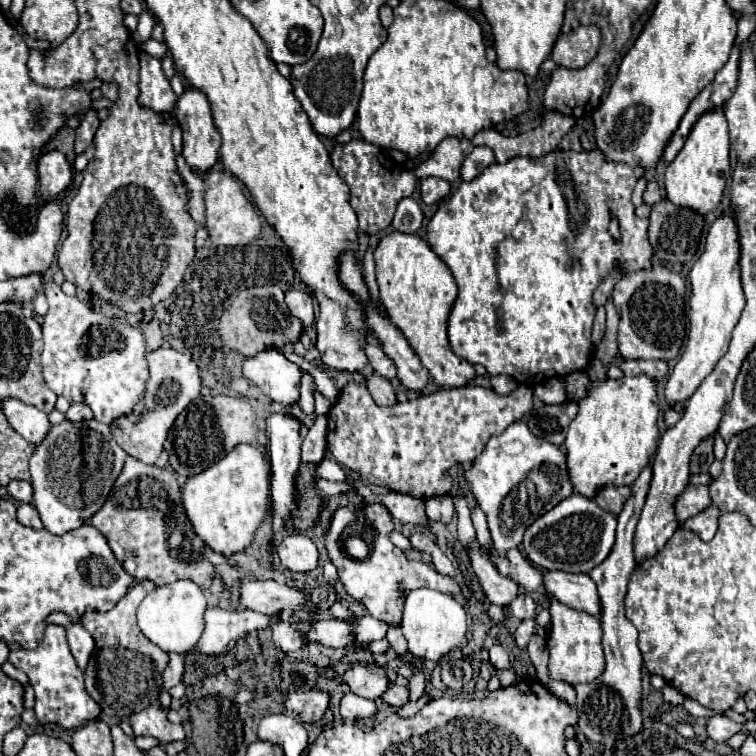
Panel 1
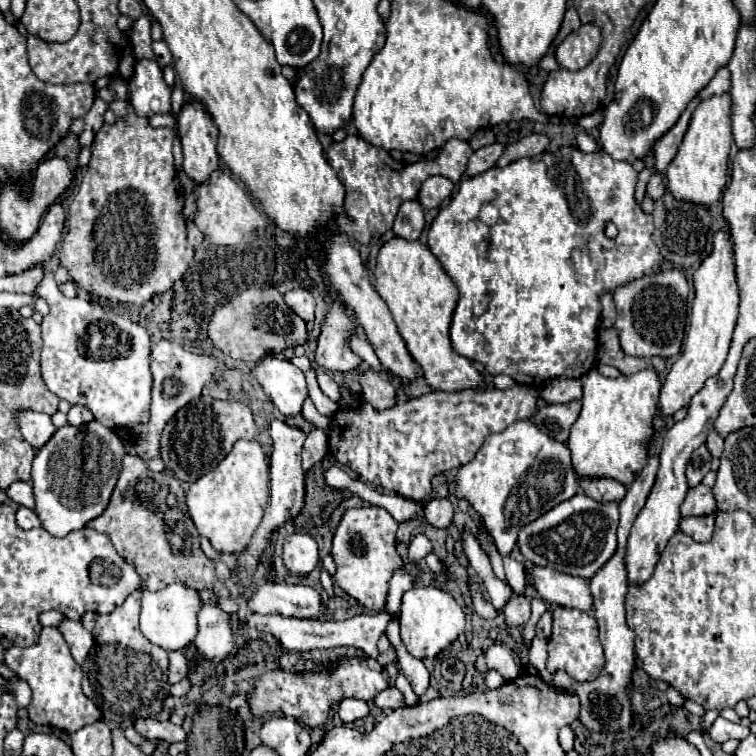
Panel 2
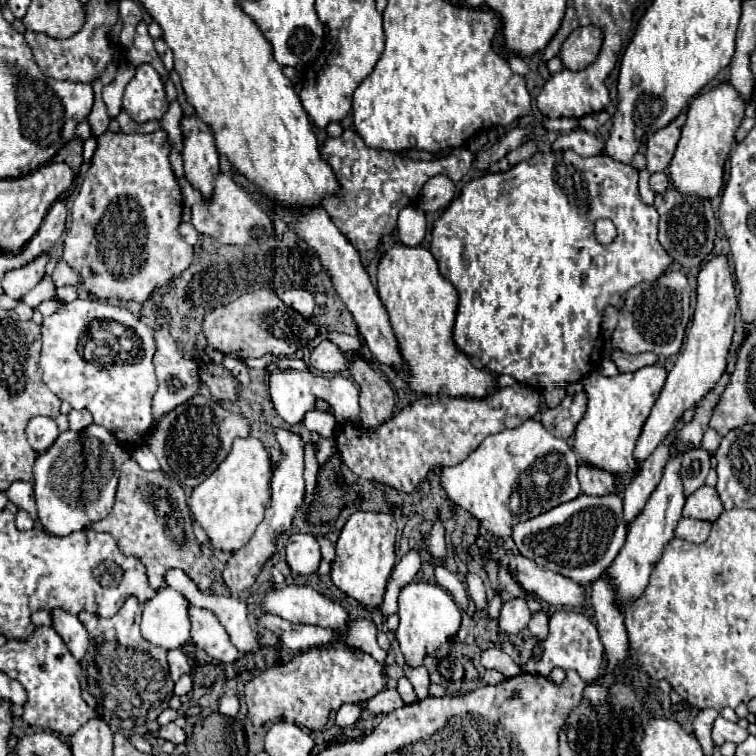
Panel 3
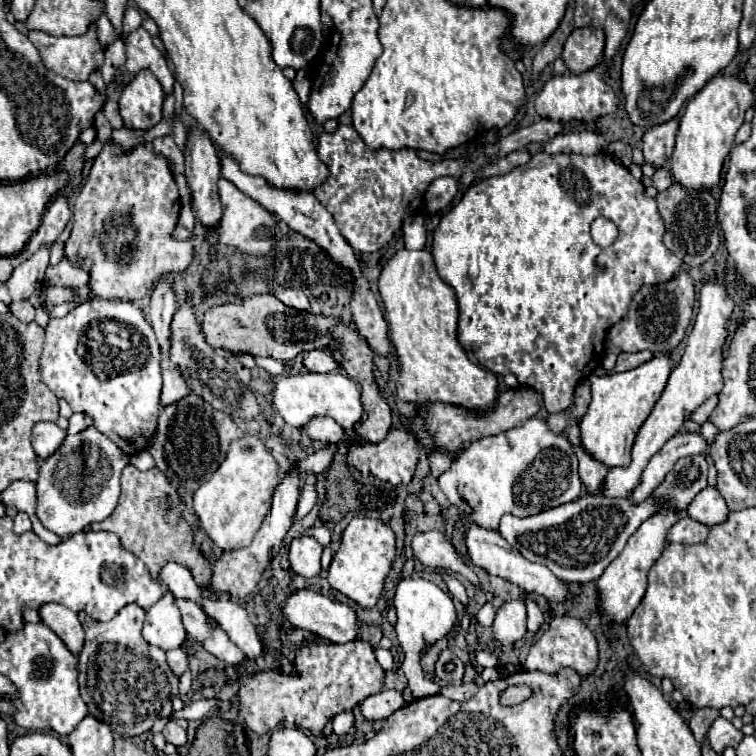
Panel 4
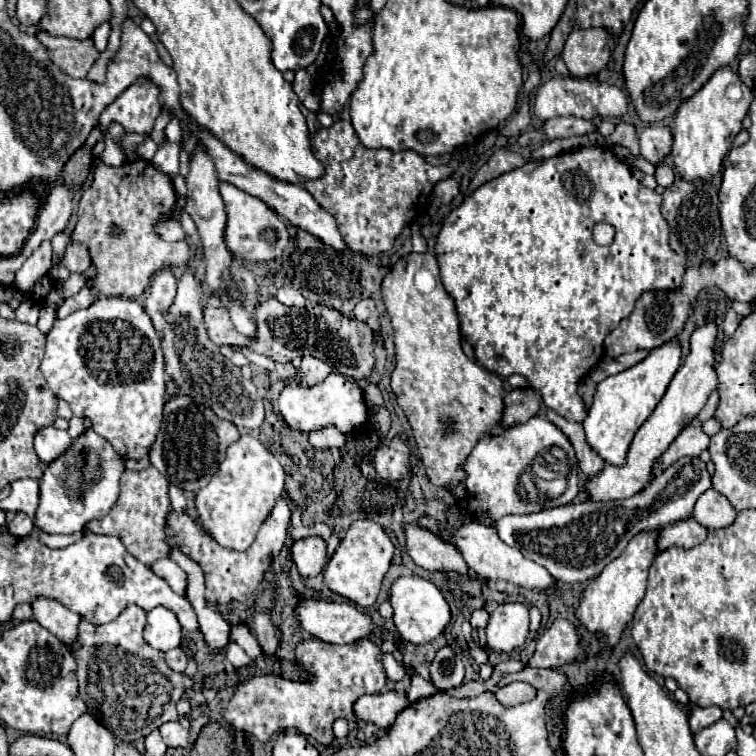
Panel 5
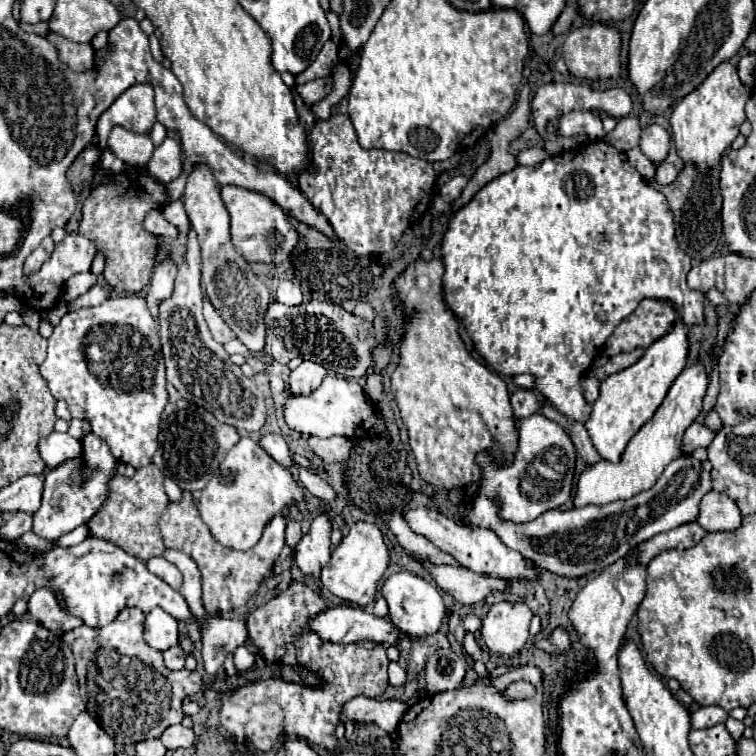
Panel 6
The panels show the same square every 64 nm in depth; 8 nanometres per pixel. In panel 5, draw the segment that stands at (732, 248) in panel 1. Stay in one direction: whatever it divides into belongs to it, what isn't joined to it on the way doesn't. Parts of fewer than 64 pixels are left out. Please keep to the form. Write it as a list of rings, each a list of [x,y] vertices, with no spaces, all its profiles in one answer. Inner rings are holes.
[[[716,298],[708,300],[706,322],[692,332],[692,336],[690,336],[690,352],[684,358],[684,362],[678,368],[678,372],[674,374],[674,378],[670,380],[666,394],[662,396],[662,400],[658,402],[658,406],[654,408],[650,418],[636,432],[636,436],[632,440],[632,446],[628,450],[626,464],[624,466],[606,464],[604,470],[598,476],[588,480],[586,482],[588,498],[598,500],[598,502],[606,502],[606,500],[630,498],[630,496],[642,492],[650,484],[650,478],[652,478],[650,470],[652,470],[654,460],[658,460],[660,454],[682,432],[682,428],[692,418],[696,418],[696,414],[704,408],[708,396],[714,390],[718,390],[718,376],[716,376],[716,370],[714,370],[714,364],[716,364],[716,350],[714,348],[716,348],[716,342],[718,342],[718,304],[720,302]]]

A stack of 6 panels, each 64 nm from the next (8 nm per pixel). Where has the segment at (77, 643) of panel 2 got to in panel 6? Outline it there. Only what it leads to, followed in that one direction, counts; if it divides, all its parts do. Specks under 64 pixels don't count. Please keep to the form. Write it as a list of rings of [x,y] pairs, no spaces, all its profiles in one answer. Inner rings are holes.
[[[46,588],[36,590],[30,596],[28,612],[38,624],[42,624],[46,630],[50,630],[56,636],[62,636],[64,632],[70,632],[72,628],[82,624],[82,620],[78,616],[68,614],[68,610],[62,608],[56,596]]]

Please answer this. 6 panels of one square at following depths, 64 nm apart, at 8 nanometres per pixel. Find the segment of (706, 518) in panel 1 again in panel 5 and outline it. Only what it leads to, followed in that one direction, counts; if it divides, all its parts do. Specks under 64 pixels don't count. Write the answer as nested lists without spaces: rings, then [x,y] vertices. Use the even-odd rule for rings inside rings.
[[[686,518],[686,520],[670,524],[668,528],[662,530],[660,540],[658,540],[658,550],[666,550],[670,546],[692,548],[692,546],[704,542],[706,534],[708,534],[708,530],[704,526],[700,526],[694,518]]]

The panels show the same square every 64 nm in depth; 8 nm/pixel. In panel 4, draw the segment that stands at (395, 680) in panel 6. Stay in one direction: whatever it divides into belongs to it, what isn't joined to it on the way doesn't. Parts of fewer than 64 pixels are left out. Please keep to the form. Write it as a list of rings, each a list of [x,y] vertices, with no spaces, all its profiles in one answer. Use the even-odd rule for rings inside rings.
[[[374,648],[374,654],[376,654],[376,660],[380,662],[380,666],[384,668],[384,670],[392,670],[394,668],[394,660],[392,660],[392,654],[390,654],[390,650],[382,650],[382,648]]]

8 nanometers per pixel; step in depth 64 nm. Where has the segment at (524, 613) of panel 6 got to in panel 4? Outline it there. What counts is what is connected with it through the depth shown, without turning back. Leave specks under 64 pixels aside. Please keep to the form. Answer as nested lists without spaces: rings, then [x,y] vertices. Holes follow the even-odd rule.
[[[512,600],[500,606],[492,628],[494,638],[502,644],[514,644],[520,640],[526,634],[526,604],[522,600]]]

